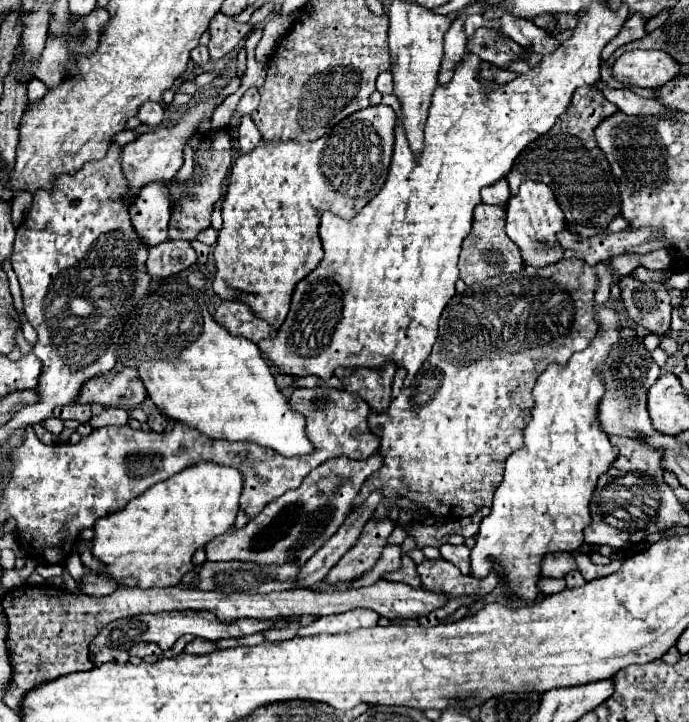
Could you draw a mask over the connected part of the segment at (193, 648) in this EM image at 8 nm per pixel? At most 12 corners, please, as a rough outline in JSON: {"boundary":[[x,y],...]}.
{"boundary":[[194,639],[186,645],[186,653],[206,655],[216,651],[216,643]]}

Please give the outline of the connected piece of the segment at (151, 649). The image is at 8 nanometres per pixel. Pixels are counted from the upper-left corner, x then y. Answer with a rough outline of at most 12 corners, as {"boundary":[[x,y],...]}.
{"boundary":[[138,643],[130,653],[138,657],[160,657],[162,649],[154,643]]}

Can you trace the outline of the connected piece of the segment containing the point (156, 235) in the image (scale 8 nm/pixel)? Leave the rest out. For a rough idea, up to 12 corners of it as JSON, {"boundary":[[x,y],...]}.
{"boundary":[[150,183],[130,205],[132,227],[148,247],[164,243],[168,183]]}

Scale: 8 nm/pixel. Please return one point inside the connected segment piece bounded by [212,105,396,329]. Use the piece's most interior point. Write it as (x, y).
(269, 241)

